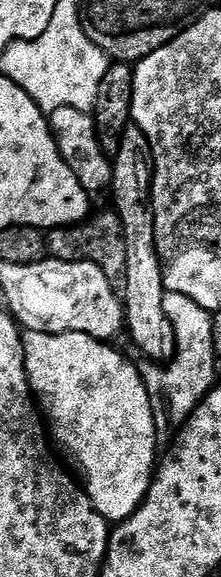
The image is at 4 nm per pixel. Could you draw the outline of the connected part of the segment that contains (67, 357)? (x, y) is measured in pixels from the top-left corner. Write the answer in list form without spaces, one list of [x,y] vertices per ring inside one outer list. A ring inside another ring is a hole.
[[[45,331],[31,332],[24,340],[24,364],[28,366],[28,380],[32,385],[33,396],[38,400],[47,422],[50,424],[50,439],[57,448],[64,450],[63,458],[80,466],[84,474],[83,482],[94,509],[102,518],[107,519],[109,524],[115,525],[130,518],[139,507],[144,506],[144,500],[148,498],[148,491],[154,482],[156,467],[156,415],[152,412],[152,399],[148,396],[148,387],[140,376],[140,371],[120,351],[115,351],[107,342],[92,339],[82,333],[66,333],[65,335],[47,335]]]

